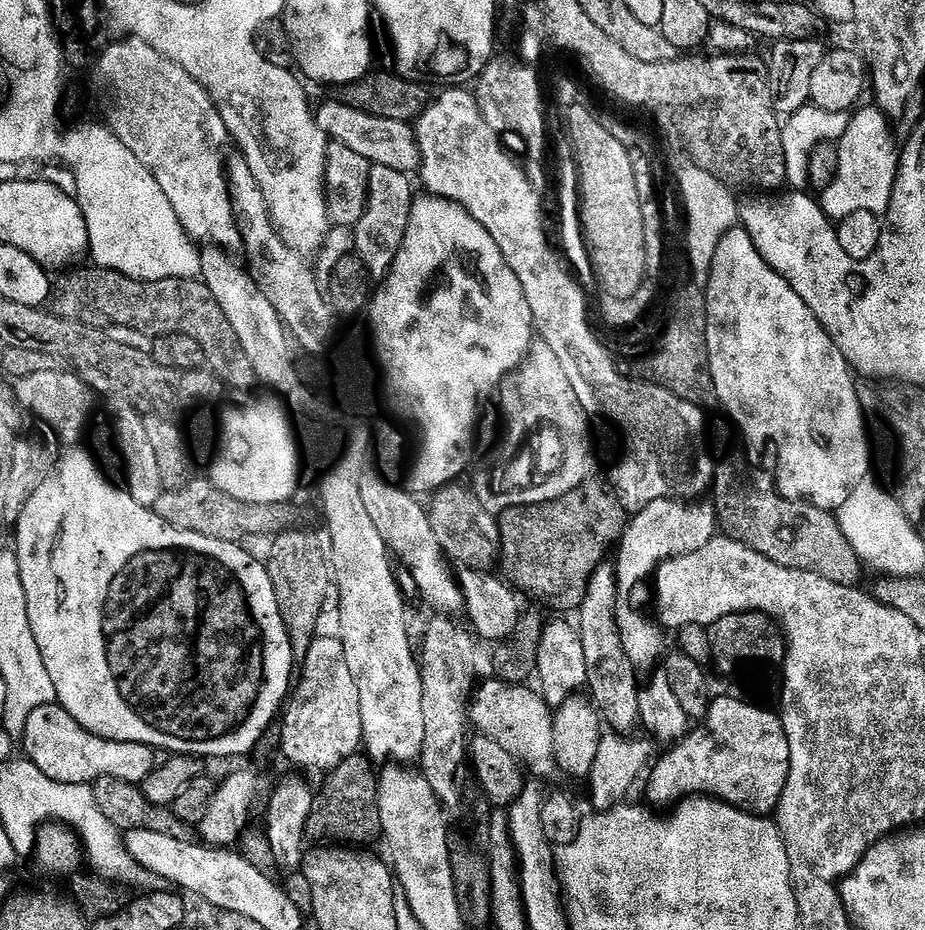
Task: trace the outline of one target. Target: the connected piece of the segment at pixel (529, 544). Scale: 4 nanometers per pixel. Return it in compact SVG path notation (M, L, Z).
M577 483L552 501L505 509L498 516L498 568L500 564L503 579L560 612L575 613L586 598L592 574L624 533L624 508L618 508L600 489L587 490Z

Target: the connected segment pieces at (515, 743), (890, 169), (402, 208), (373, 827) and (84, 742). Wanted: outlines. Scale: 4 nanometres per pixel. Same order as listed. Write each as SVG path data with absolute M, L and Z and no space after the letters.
M497 678L485 679L470 700L470 724L479 735L498 742L498 746L516 757L525 769L551 769L554 764L554 714L539 691L532 689L531 692L528 688L513 686Z
M875 106L863 108L851 113L846 134L842 134L838 142L838 172L818 196L820 209L833 222L850 218L850 214L858 210L884 214L892 204L892 191L896 188L898 171L898 150L894 148L886 116Z
M374 164L371 168L370 182L368 183L367 208L363 212L362 218L355 227L355 253L360 257L366 268L367 275L376 282L383 281L393 266L394 258L397 257L398 250L401 249L405 240L406 227L409 226L410 210L416 197L415 190L412 190L411 177L402 171L391 169L390 166L378 166Z
M357 754L346 758L337 768L327 773L326 788L324 793L319 793L315 801L312 813L308 819L308 836L316 839L316 842L327 842L332 846L368 846L371 840L379 841L380 831L380 789L378 787L378 775L372 760L367 755Z
M59 703L43 704L28 716L27 759L46 777L58 783L91 785L98 778L122 778L122 782L140 786L158 767L157 753L138 742L118 742L87 732Z

